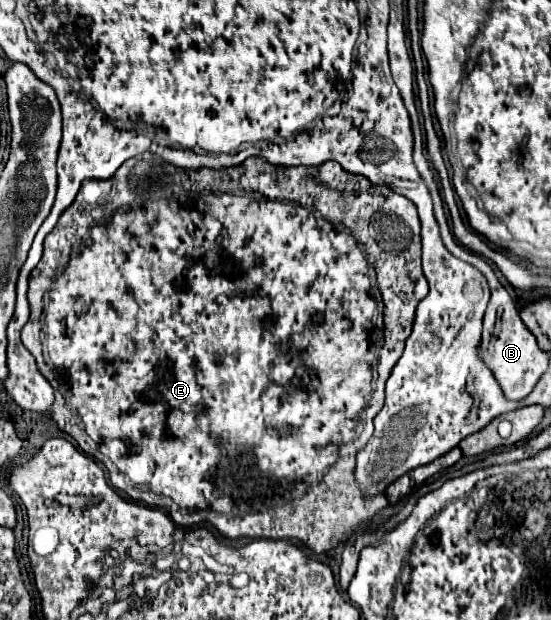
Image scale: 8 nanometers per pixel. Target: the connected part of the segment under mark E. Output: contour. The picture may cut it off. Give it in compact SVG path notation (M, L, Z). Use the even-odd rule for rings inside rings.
M135 157L125 161L115 177L103 181L91 179L91 195L83 195L83 187L79 189L75 203L63 211L55 229L47 235L39 267L33 269L29 279L31 317L21 331L21 339L37 359L39 371L55 389L55 403L51 407L53 419L61 431L77 441L83 453L109 469L113 487L133 501L161 507L181 527L211 523L227 539L297 539L313 553L335 549L387 507L385 495L361 499L362 493L353 477L353 457L373 433L373 417L383 407L385 381L403 353L405 339L413 327L417 303L429 291L427 279L421 271L421 223L417 207L389 187L373 185L367 177L359 175L359 187L347 187L347 191L359 195L359 243L355 243L355 237L347 227L335 227L335 223L327 223L327 219L319 219L319 215L311 215L311 211L303 207L303 203L315 203L315 183L311 183L315 167L275 167L265 159L249 157L235 167L221 171L211 169L209 195L179 191L179 195L145 195L143 199L135 199L131 175L135 175ZM369 267L377 273L377 289L385 305L379 351L373 351L377 301L371 293ZM47 289L49 305L45 311L43 295Z

